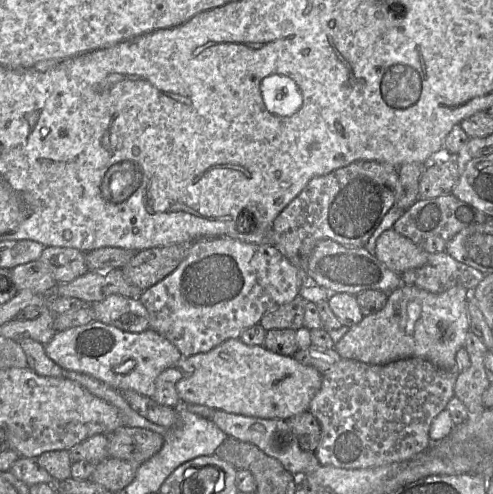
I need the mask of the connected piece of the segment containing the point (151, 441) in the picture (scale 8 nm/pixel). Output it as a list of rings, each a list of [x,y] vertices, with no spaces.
[[[121,426],[108,436],[108,457],[142,464],[161,448],[164,438],[152,430]]]

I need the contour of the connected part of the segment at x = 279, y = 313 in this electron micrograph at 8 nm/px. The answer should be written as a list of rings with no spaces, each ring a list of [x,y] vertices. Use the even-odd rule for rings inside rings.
[[[298,295],[291,302],[267,312],[259,323],[266,331],[283,328],[296,331],[303,327],[306,303],[307,301]]]

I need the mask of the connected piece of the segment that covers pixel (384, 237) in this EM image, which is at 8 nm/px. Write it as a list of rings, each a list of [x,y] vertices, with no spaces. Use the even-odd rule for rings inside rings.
[[[393,229],[384,231],[376,241],[374,255],[388,269],[401,275],[428,261],[429,253]]]

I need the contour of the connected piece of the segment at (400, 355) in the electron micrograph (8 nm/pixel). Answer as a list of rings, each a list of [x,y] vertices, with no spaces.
[[[402,284],[388,293],[386,305],[380,311],[364,316],[335,344],[337,353],[344,359],[367,364],[385,365],[410,357],[424,358],[439,368],[458,372],[456,353],[464,348],[469,321],[467,305],[470,292],[454,286],[442,293]]]

